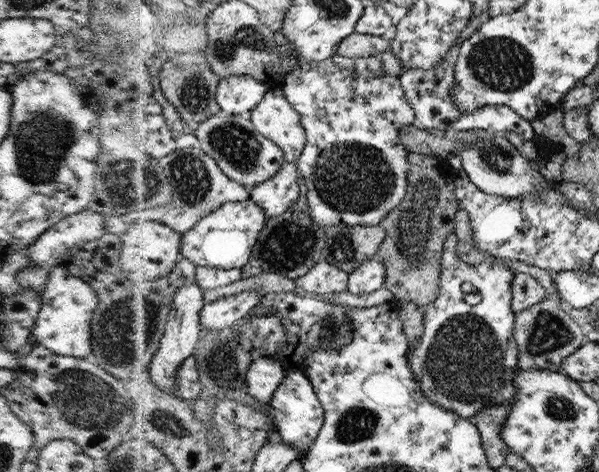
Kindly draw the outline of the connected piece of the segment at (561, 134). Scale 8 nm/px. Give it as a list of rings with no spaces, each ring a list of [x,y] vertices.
[[[562,110],[543,115],[530,121],[539,136],[548,137],[553,143],[563,148],[567,157],[573,158],[579,154],[579,144],[569,137],[563,125]]]

